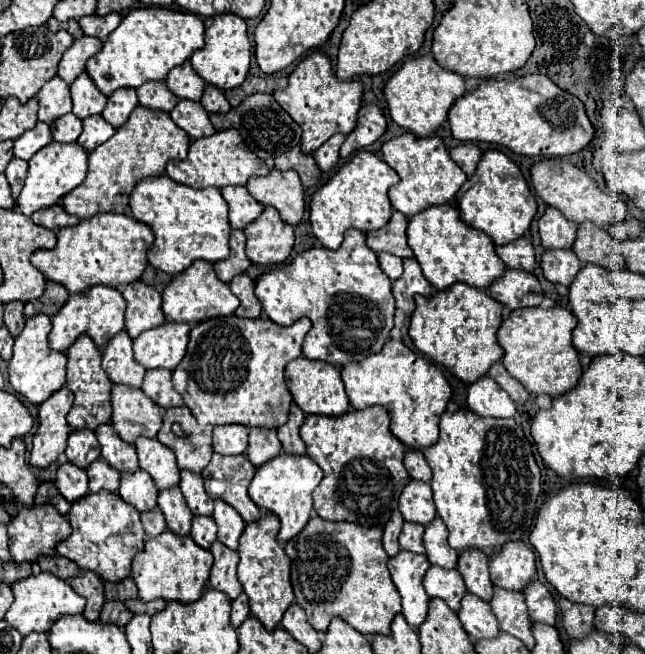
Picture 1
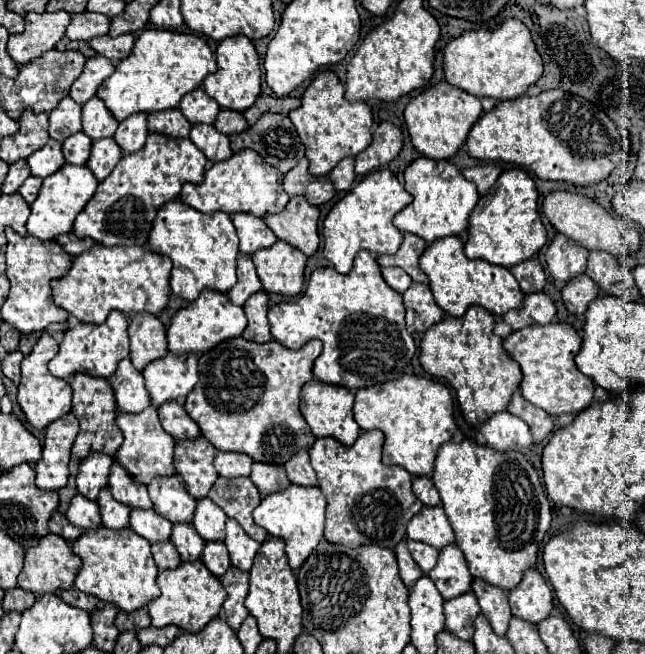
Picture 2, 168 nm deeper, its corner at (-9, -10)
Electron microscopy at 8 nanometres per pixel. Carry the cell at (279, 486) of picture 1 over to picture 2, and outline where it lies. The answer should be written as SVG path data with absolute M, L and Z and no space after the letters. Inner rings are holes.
M289 486L283 492L269 494L261 500L261 504L253 510L253 520L261 528L267 530L269 536L281 538L285 542L285 552L289 558L289 566L297 570L303 566L311 550L323 540L323 524L325 524L325 498L323 492L315 488Z

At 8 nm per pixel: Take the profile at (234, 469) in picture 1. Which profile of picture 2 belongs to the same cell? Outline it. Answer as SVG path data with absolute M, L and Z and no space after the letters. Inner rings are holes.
M219 478L209 494L209 498L219 508L223 508L229 518L237 520L251 538L257 542L267 540L267 532L259 528L251 518L251 512L261 502L259 490L255 490L251 478Z

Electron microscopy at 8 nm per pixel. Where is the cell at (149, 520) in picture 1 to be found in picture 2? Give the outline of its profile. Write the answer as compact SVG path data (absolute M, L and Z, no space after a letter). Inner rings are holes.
M159 542L151 546L153 560L159 570L175 570L181 564L181 558L171 542Z

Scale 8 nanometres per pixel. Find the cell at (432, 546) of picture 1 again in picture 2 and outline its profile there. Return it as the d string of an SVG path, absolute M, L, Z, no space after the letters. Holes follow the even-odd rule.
M449 544L439 552L437 566L431 572L427 572L427 576L435 582L439 594L445 600L469 592L473 582L473 576L467 570L463 552L455 544Z

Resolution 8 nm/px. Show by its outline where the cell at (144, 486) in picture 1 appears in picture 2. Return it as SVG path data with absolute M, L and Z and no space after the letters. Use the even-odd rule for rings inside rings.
M153 508L151 510L131 510L131 530L143 538L147 538L151 544L155 542L169 542L171 538L171 524L161 518Z

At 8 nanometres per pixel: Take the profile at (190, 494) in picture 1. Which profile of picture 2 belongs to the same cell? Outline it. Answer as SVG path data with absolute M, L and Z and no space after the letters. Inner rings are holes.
M209 498L197 500L193 526L205 542L225 540L225 520L227 520L225 512L215 502L211 502Z

